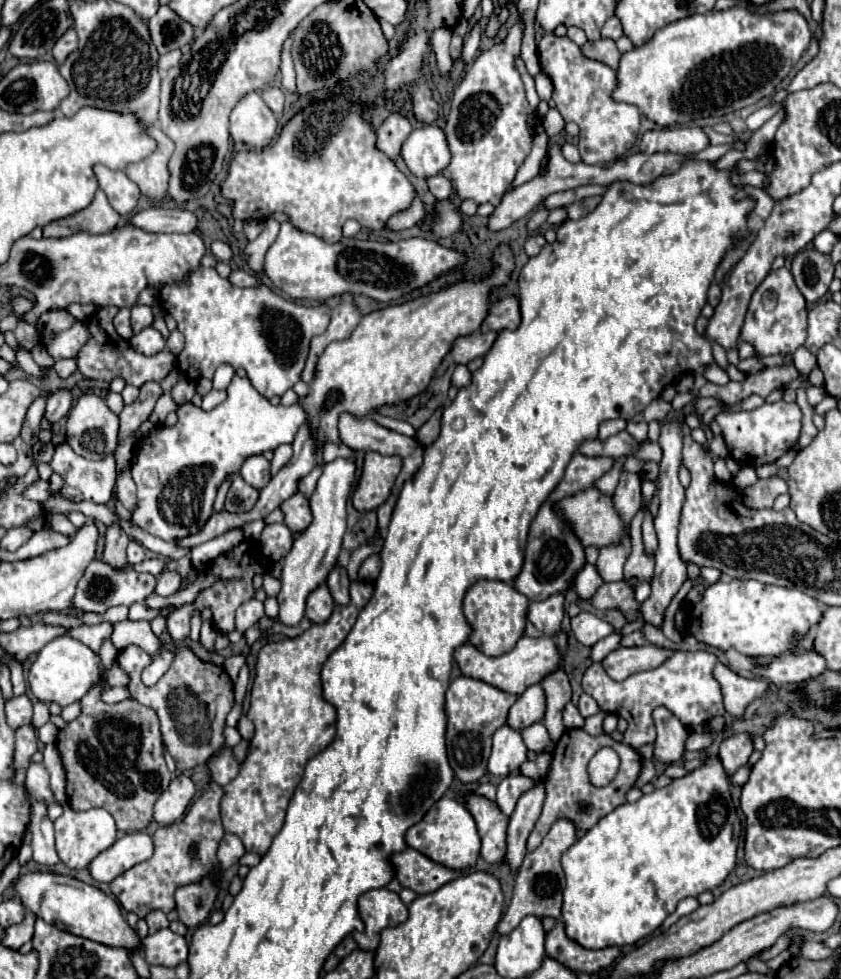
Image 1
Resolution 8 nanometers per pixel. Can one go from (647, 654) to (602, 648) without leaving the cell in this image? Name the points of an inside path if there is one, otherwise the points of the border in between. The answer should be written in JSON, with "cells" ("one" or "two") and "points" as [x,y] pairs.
{"cells":"two","points":[[601,663],[611,652],[614,652],[614,649],[617,649],[621,646]]}

